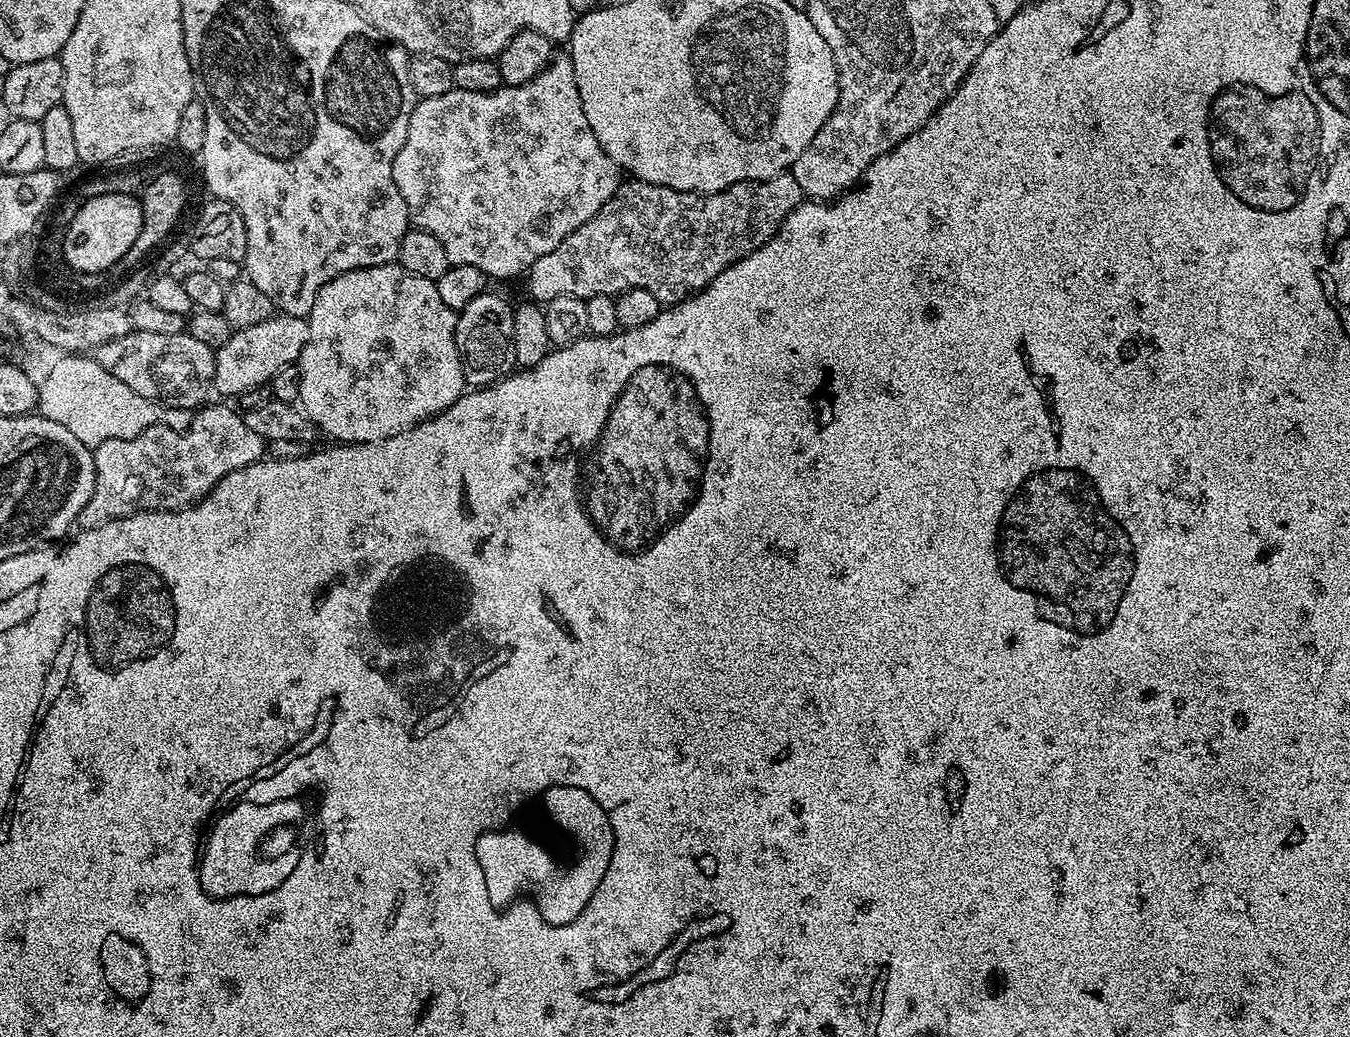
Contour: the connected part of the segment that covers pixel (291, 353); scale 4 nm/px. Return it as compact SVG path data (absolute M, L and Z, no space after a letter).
M273 314L266 322L258 322L258 326L235 329L230 342L215 349L213 389L224 396L239 398L251 388L265 387L272 381L274 374L282 370L282 366L290 366L299 361L309 338L308 321L303 316Z

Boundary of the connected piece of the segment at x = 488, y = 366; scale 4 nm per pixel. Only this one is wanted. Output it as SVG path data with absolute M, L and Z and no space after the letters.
M489 290L478 294L478 298L474 298L474 302L468 303L456 318L456 345L464 371L464 383L473 389L487 388L497 380L504 379L517 367L512 341L514 338L514 308L511 303L508 305L502 297L495 296L494 292Z

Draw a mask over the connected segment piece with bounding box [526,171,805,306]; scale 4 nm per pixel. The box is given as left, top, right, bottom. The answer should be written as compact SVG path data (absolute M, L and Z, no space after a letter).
M786 171L769 180L747 180L731 184L725 192L683 192L682 190L670 190L670 186L654 186L650 182L625 179L618 186L618 190L614 190L610 202L606 202L606 206L602 206L602 210L598 210L598 214L594 214L594 218L590 218L590 222L578 226L578 230L574 230L574 234L566 234L566 238L562 238L562 242L558 242L558 246L554 246L554 250L550 250L550 254L542 254L542 258L538 258L538 262L534 262L534 266L528 268L526 281L528 280L528 292L532 295L529 297L536 302L547 302L563 296L573 296L579 300L589 300L595 296L615 298L621 292L631 288L641 288L650 290L650 294L654 294L654 298L658 298L661 306L679 304L681 300L686 300L689 296L695 296L696 293L701 292L711 280L718 274L722 274L722 270L726 270L734 262L738 262L744 256L749 256L751 252L758 250L766 242L770 242L770 238L774 238L774 234L782 226L782 222L804 199L804 192L798 186L796 179L792 177L791 171Z

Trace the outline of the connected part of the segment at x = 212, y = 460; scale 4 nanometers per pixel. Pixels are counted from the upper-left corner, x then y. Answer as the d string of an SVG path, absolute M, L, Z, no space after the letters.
M211 404L201 407L193 415L191 428L186 428L182 432L159 423L129 440L110 438L95 445L92 457L96 467L96 485L94 494L90 494L90 502L86 502L82 510L78 521L79 527L97 528L134 512L177 512L180 508L189 508L190 505L204 499L215 484L226 478L226 474L242 470L261 459L265 455L266 441L258 434L254 434L250 426L246 426L243 415L235 407L232 409L224 404Z

